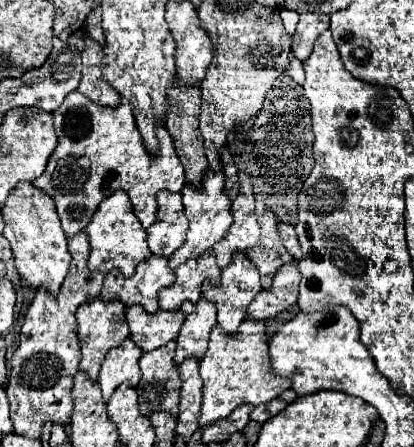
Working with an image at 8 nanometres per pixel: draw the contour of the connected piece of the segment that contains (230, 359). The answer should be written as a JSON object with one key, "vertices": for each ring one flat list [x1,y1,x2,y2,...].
{"vertices":[[246,318,239,331,229,337,221,333,221,329,213,329,209,337,209,347,199,365,199,375,203,379,203,403,199,415,199,427,209,427,221,417,227,417,241,403,249,403,253,407,261,403,269,403,279,397,281,391,291,387,289,379,275,377,269,365,268,337,264,321]]}

